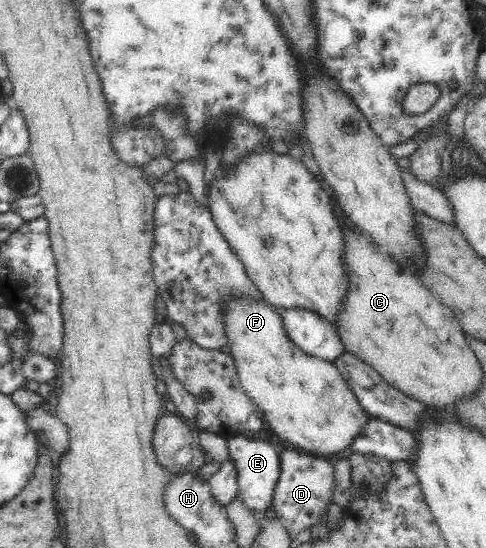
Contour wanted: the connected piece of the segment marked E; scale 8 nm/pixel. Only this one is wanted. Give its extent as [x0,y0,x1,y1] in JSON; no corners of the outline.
[226,436,278,513]

